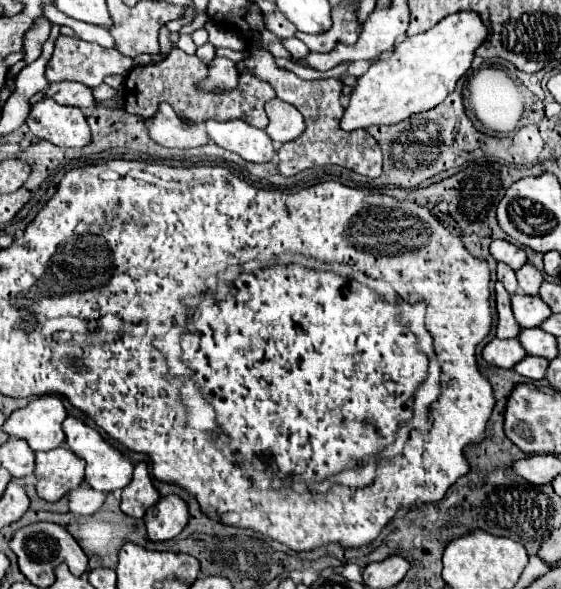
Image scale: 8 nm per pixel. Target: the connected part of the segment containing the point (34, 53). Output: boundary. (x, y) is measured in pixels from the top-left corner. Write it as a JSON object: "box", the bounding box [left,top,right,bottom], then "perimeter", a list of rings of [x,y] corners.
{"box":[23,18,51,64],"perimeter":[[[39,18],[23,36],[23,62],[31,64],[41,56],[41,46],[49,38],[51,22],[47,18]]]}

